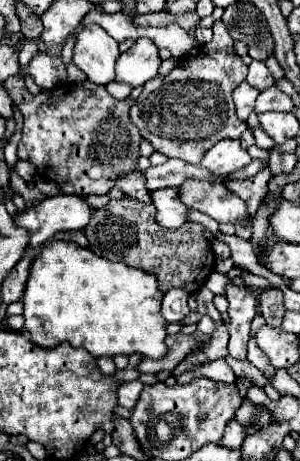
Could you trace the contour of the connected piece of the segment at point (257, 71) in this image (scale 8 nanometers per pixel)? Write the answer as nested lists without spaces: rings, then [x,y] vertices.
[[[253,60],[253,62],[249,64],[247,84],[251,84],[253,88],[259,88],[261,92],[263,92],[263,90],[267,90],[267,88],[271,88],[271,86],[275,84],[275,80],[273,80],[271,72],[267,70],[265,62],[255,62],[255,60]]]

